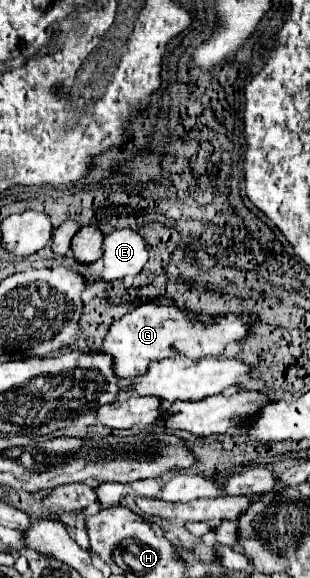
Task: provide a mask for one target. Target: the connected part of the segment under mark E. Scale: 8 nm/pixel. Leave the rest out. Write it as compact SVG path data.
M134 229L112 231L104 241L102 279L116 281L126 275L136 275L148 261L148 243Z

